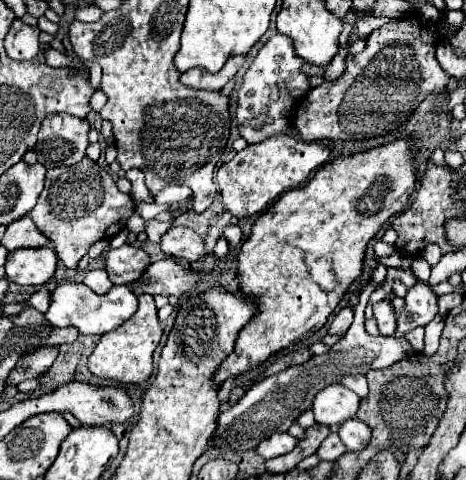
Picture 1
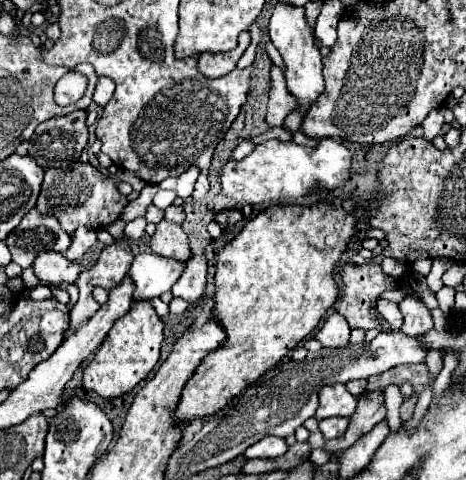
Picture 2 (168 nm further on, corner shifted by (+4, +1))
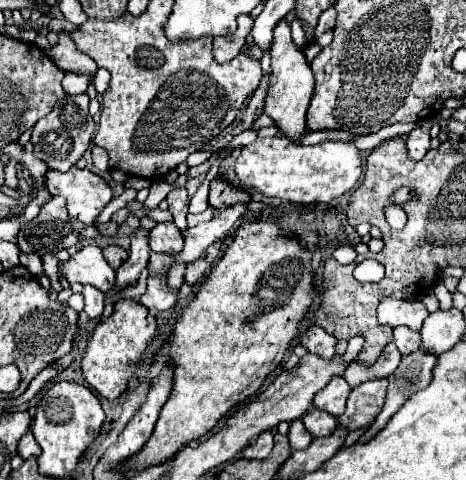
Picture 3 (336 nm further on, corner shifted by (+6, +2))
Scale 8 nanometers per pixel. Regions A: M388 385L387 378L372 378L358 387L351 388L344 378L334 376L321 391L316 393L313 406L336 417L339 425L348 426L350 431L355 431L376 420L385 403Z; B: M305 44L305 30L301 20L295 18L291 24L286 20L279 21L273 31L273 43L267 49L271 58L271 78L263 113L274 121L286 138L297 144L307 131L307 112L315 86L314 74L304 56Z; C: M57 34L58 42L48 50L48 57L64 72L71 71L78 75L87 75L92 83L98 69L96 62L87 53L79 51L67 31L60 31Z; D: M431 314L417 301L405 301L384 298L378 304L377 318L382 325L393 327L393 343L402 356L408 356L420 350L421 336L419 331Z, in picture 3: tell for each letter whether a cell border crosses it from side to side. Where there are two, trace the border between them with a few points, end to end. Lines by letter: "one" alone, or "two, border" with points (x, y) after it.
A: two, border (351, 388), (347, 396), (345, 408), (336, 417)
B: two, border (290, 24), (291, 40), (302, 48)
C: one
D: two, border (393, 328), (405, 325), (418, 332)

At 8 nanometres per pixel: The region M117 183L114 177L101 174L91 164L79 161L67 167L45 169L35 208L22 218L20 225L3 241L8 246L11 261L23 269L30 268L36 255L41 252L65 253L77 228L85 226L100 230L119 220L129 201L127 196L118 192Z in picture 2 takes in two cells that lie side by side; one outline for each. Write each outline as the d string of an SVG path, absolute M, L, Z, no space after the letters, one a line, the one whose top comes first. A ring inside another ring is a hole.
M76 161L67 167L47 168L35 210L44 215L54 216L71 239L74 231L81 226L93 230L105 229L120 219L129 202L127 196L118 192L117 183L114 177L101 174L89 163Z
M32 208L3 242L8 246L11 261L24 269L30 268L36 255L41 252L65 253L71 244L71 238L54 216L44 215Z

